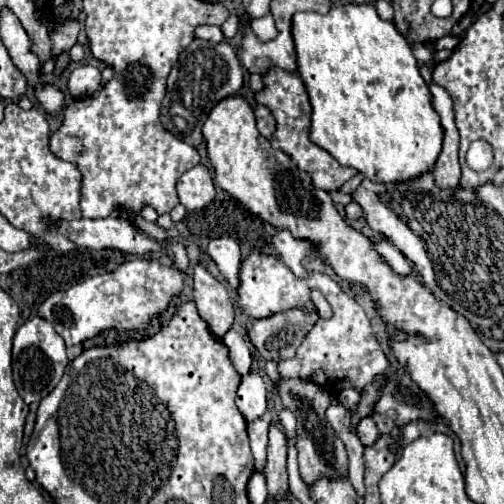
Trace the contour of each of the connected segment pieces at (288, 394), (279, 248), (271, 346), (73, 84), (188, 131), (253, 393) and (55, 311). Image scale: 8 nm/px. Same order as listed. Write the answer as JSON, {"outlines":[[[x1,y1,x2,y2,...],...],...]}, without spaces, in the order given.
{"outlines":[[[278,380,274,382,280,402,286,410,296,414,298,426,296,426,296,448,298,448,298,464,300,464,300,476,306,484,312,484,318,476,346,476,348,472,348,456,344,442,340,436,334,432,330,422,326,420,326,408,332,404,330,402,330,392,320,388,318,384,306,382,306,380]],[[282,230,276,236,272,236,270,246,272,246,272,250,282,258,282,262,296,276,302,276,302,278,306,276,306,272,304,272,304,268,302,268,300,262,312,250,312,244,310,242,306,242,306,240,294,240,288,230]],[[294,308,252,322,248,328,248,338,266,360,292,358,316,318,316,314,306,314,300,308]],[[78,66,72,70,68,90,74,98,88,98,100,86,100,70,94,66]],[[194,40,182,54,168,76,168,92,160,108,160,120,166,130,176,130,176,136,192,146,202,142,202,124,208,112,224,98,242,88,244,76,234,48,228,42,212,44,208,40]],[[250,372,248,376,242,378,236,406,248,422,260,418,266,412,266,384,260,374]],[[134,258,124,262,114,272,92,276,80,284,70,286,66,292,50,294,42,302,38,314,54,324,66,346,74,346,112,328,118,332,146,330,150,322,158,318,170,306,170,302,182,294,182,290,184,278,180,270,164,266,158,260]]]}

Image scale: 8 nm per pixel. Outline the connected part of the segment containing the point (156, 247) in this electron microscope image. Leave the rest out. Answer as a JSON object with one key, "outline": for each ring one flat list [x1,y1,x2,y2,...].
{"outline":[[108,216,100,220,72,220,60,222,60,232,76,242,80,248,90,250,120,250,124,254,150,254,162,252,160,242,148,238,124,216]]}

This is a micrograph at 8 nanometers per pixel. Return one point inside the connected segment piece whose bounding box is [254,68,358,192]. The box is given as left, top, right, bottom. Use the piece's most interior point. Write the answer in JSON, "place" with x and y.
{"place":[284,95]}

